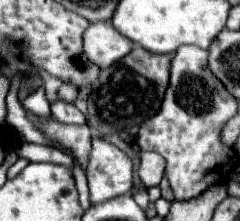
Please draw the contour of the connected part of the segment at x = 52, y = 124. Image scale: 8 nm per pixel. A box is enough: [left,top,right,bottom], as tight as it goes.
[27,112,91,168]

